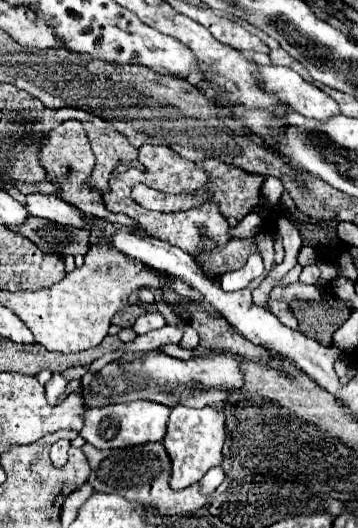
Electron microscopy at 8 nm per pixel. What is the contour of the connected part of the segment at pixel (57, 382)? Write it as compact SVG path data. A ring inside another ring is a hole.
M54 373L51 379L45 384L46 399L50 405L54 405L58 401L58 397L64 393L66 389L66 379L60 373Z

